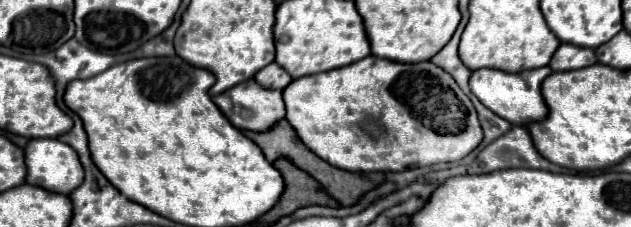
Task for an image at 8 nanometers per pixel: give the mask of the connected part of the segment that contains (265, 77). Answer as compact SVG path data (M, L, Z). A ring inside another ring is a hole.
M272 62L266 68L262 68L260 72L256 72L254 80L264 88L276 88L276 90L284 90L292 82L290 74L276 62Z

